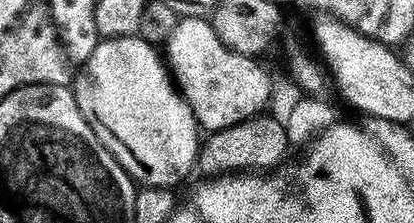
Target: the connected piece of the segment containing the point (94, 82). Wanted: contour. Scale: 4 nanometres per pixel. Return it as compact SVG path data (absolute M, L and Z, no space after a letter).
M136 36L101 38L95 48L91 48L91 56L79 64L79 72L75 72L71 89L83 116L91 124L93 137L100 149L130 179L138 183L169 184L186 173L189 153L195 150L195 135L183 116L179 96L175 96L162 47L147 44Z

